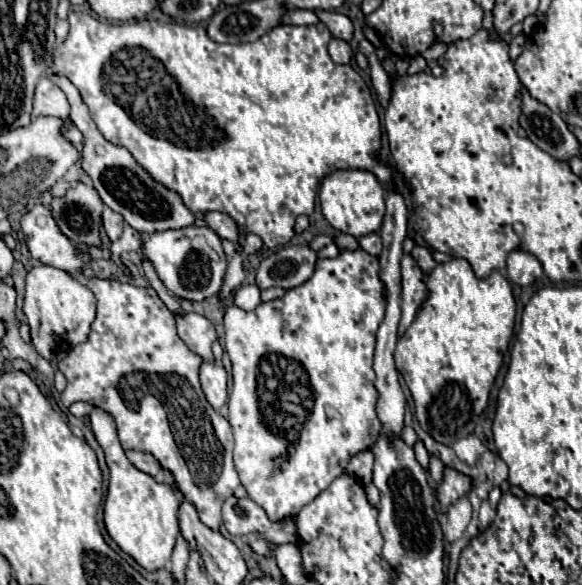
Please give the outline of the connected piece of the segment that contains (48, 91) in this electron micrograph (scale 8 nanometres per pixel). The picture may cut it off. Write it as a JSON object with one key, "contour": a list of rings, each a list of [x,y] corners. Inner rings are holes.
{"contour":[[[41,77],[41,79],[37,81],[31,115],[33,115],[33,117],[39,117],[39,115],[55,115],[55,117],[61,117],[61,119],[65,121],[65,129],[71,127],[67,97],[65,97],[63,91],[59,91],[59,87],[55,87],[55,83],[51,83],[51,79],[47,79],[47,77]]]}

